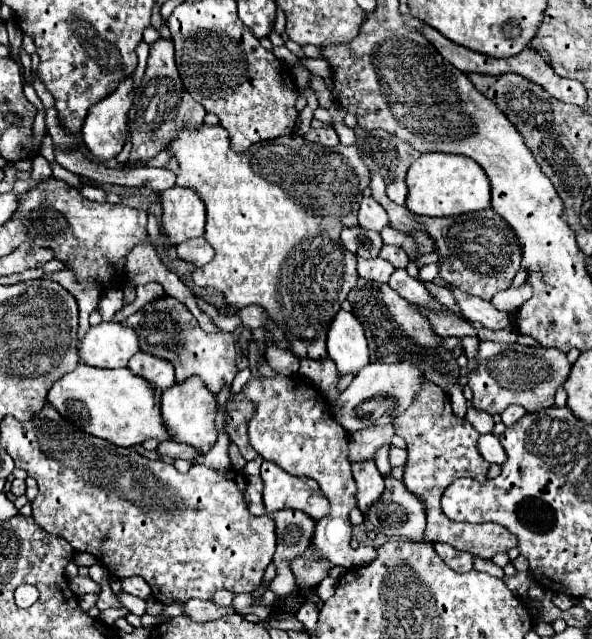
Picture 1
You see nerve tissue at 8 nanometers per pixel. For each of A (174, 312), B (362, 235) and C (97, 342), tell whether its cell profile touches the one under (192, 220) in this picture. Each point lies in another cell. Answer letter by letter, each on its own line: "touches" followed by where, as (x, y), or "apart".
A: apart
B: apart
C: apart

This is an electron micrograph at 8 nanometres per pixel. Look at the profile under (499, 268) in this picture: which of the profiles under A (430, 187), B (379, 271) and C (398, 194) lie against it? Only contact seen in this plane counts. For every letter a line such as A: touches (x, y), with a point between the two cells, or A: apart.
A: touches (446, 216)
B: apart
C: touches (391, 199)

